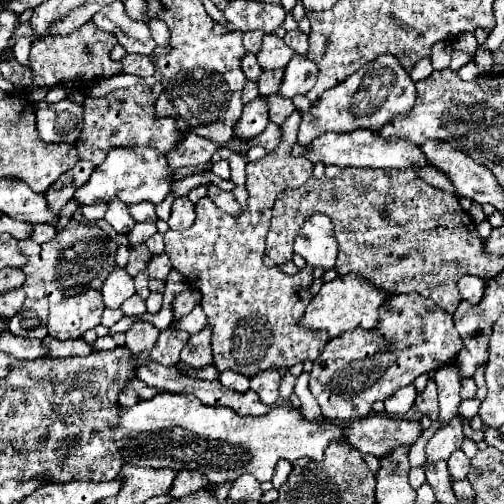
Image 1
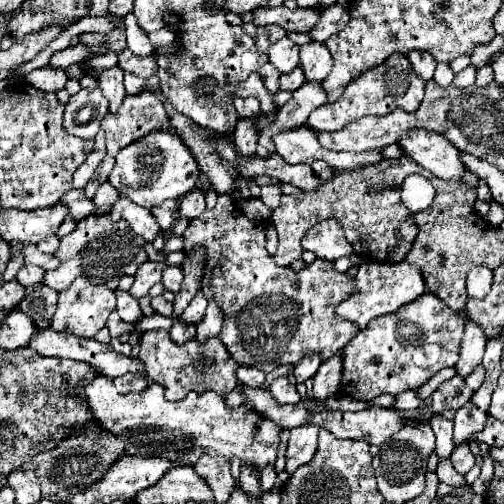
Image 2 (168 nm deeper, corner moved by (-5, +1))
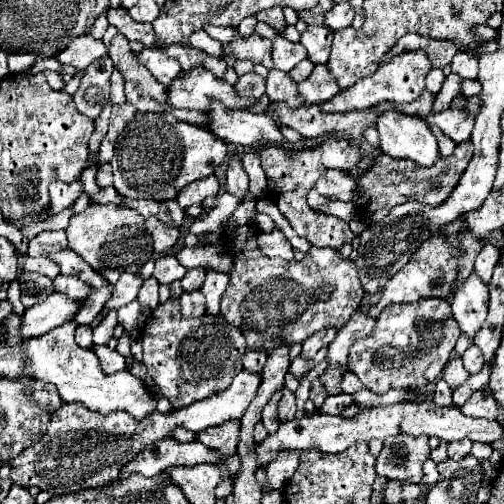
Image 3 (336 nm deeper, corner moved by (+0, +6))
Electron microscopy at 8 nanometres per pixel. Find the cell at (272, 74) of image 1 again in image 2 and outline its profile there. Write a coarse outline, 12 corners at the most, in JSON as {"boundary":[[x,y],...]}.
{"boundary":[[299,67],[279,77],[281,91],[297,91],[303,83]]}

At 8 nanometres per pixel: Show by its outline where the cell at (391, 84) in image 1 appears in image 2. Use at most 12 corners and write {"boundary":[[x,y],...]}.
{"boundary":[[395,53],[355,77],[307,127],[341,131],[367,115],[415,111],[425,81]]}

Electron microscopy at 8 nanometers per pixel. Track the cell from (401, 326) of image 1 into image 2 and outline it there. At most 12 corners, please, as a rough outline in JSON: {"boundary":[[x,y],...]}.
{"boundary":[[423,293],[341,349],[339,393],[417,391],[465,319]]}

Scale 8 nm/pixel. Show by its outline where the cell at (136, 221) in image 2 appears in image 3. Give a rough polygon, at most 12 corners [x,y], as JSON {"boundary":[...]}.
{"boundary":[[146,218],[154,250],[170,252],[180,240],[180,228]]}

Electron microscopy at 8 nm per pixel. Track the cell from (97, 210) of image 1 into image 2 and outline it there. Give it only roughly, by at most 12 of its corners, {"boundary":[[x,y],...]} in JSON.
{"boundary":[[107,181],[97,189],[93,203],[111,207],[119,193]]}

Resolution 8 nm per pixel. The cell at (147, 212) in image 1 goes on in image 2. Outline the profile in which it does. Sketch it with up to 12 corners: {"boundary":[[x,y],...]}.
{"boundary":[[167,201],[151,207],[159,227],[167,231],[177,219],[179,205]]}

